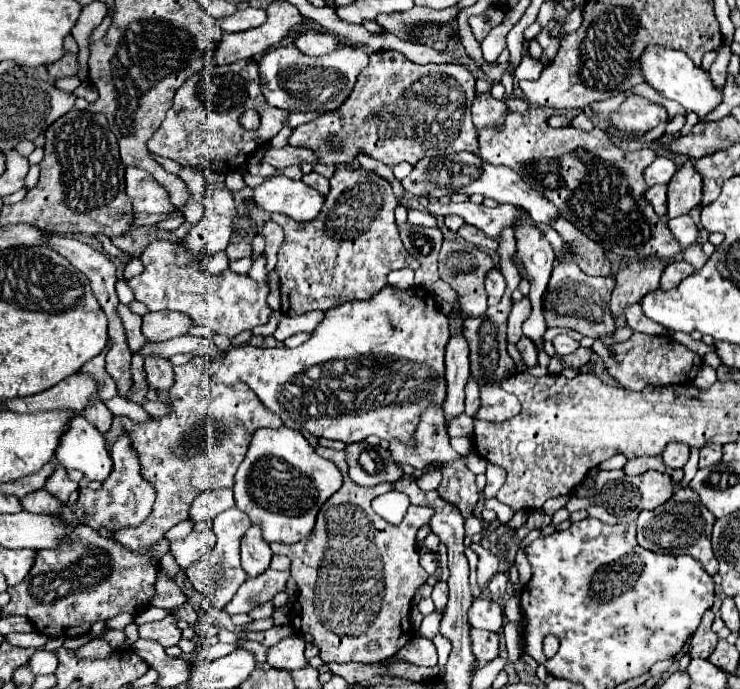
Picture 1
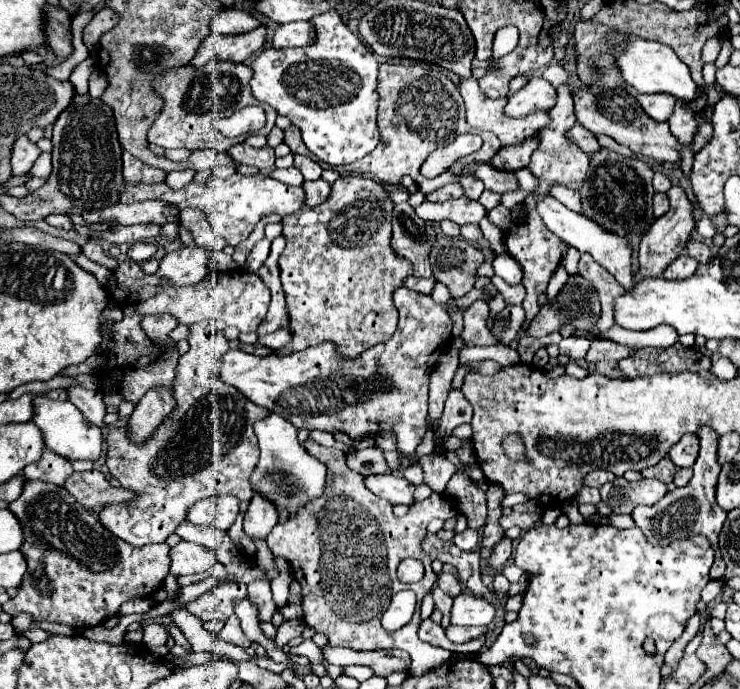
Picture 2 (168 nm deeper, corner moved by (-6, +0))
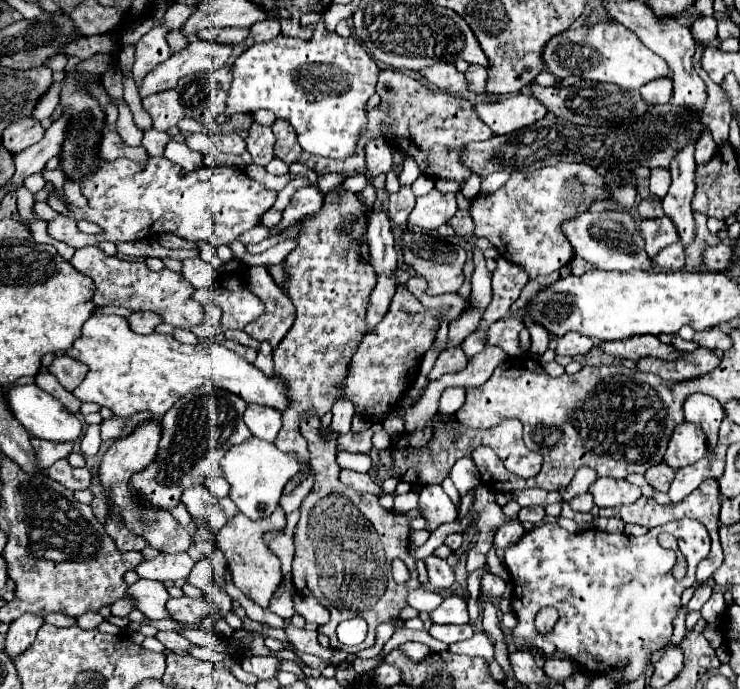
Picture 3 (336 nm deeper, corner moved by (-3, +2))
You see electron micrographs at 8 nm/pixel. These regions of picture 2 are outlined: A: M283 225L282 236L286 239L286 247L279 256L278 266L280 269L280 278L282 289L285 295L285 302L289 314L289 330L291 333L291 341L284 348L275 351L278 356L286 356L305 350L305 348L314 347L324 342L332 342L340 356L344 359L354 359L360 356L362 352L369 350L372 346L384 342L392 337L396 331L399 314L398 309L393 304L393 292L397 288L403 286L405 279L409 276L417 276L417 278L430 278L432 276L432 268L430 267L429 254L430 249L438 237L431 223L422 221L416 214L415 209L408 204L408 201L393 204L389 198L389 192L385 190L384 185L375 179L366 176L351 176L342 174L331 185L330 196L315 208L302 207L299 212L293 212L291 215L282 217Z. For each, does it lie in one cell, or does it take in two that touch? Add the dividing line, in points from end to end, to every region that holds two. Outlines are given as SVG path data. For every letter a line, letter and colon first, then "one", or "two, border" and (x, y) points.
A: two, border (395, 204), (390, 220), (390, 245), (411, 264), (413, 275)

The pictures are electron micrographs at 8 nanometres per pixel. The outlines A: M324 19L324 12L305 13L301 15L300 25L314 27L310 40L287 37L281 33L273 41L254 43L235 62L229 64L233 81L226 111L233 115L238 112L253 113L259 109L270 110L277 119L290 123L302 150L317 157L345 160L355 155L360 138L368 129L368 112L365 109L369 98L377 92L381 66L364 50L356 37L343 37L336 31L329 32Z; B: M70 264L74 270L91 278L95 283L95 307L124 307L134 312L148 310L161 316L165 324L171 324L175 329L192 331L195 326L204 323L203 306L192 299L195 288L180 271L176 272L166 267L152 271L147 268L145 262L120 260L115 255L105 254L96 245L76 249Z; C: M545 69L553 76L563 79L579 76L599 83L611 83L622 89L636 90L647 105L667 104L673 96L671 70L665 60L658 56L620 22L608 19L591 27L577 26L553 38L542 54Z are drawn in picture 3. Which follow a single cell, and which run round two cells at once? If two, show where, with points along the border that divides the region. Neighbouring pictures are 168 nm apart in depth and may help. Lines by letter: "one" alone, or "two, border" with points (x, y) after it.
A: one
B: one
C: two, border (669, 78), (661, 77), (649, 81), (638, 91)

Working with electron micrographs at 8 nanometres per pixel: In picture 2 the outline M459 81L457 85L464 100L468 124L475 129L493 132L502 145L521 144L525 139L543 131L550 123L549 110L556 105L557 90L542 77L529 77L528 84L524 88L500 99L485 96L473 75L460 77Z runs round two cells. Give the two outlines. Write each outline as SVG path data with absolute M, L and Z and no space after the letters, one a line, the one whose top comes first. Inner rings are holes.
M470 75L468 77L460 77L458 82L458 89L462 99L464 100L465 113L468 124L472 128L493 132L500 139L502 145L521 144L525 139L531 138L533 135L543 131L544 127L550 123L549 112L537 111L529 116L520 118L508 118L504 114L504 106L507 97L500 99L488 98L484 92L481 91L478 80Z
M538 76L529 77L524 88L507 95L504 114L508 118L526 117L537 111L549 112L557 102L557 90Z

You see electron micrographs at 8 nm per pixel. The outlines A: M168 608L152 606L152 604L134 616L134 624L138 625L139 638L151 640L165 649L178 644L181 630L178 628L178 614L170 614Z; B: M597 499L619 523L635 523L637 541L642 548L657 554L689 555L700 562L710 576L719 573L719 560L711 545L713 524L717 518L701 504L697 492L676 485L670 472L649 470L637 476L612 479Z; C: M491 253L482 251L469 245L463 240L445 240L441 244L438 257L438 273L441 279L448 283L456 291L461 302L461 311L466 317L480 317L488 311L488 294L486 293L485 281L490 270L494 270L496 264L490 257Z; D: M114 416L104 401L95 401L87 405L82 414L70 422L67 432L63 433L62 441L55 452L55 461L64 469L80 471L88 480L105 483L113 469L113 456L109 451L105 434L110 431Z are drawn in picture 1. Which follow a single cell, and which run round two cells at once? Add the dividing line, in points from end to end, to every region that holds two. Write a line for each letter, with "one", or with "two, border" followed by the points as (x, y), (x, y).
A: two, border (170, 614), (162, 619), (138, 625)
B: two, border (676, 485), (673, 493), (666, 501), (652, 510), (642, 511), (637, 516), (635, 522)
C: one
D: two, border (82, 413), (93, 425), (104, 435)

